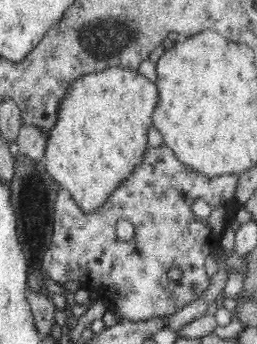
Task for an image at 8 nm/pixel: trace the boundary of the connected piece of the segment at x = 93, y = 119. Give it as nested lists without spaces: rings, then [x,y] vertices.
[[[114,66],[102,72],[90,72],[74,80],[66,96],[58,104],[58,120],[47,136],[42,163],[50,177],[68,191],[84,213],[94,213],[111,198],[111,194],[134,173],[134,166],[142,160],[148,146],[148,130],[152,126],[152,112],[158,102],[158,89],[146,76],[126,68]]]

